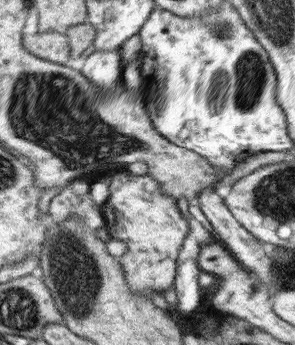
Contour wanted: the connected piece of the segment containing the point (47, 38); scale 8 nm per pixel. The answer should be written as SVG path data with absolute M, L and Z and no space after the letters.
M48 30L36 32L33 35L23 35L23 45L34 54L34 57L44 61L63 65L69 54L67 37L62 31Z

